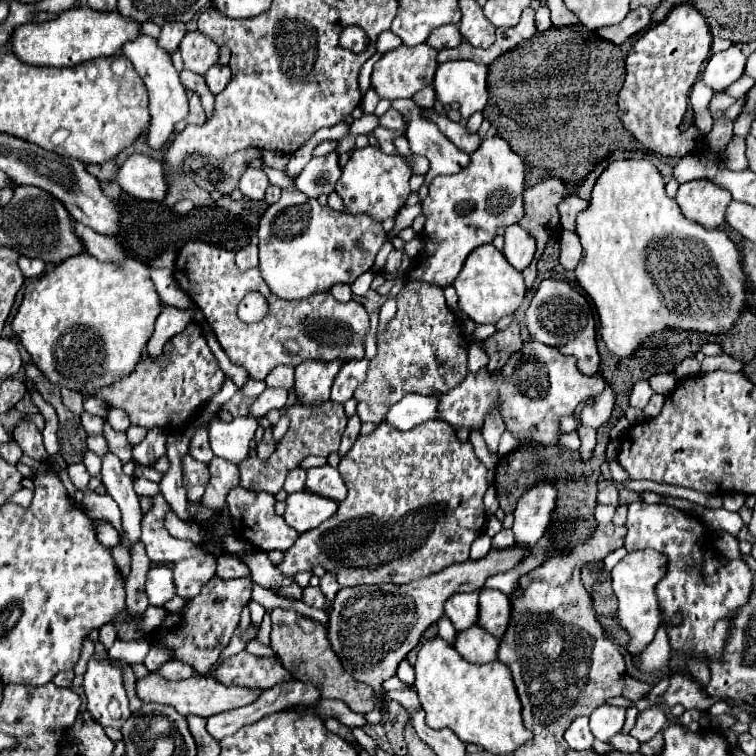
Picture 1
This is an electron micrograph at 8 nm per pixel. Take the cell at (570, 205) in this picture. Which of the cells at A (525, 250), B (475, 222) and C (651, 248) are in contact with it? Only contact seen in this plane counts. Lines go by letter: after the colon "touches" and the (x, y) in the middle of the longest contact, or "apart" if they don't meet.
A: apart
B: apart
C: touches (578, 214)

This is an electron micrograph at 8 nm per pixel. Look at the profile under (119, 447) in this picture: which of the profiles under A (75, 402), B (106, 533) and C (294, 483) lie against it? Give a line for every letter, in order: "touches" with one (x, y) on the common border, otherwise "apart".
A: apart
B: apart
C: apart

